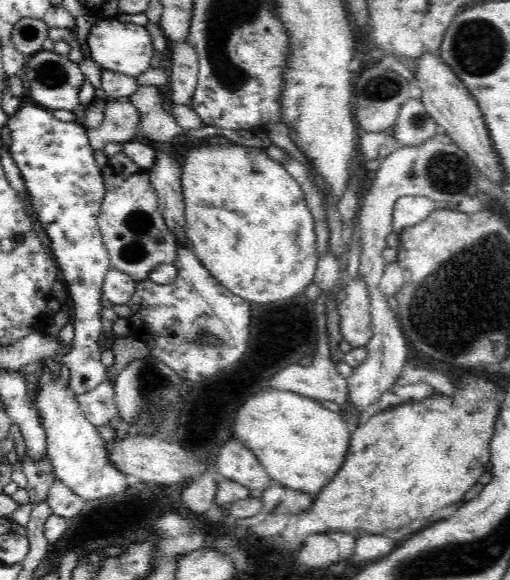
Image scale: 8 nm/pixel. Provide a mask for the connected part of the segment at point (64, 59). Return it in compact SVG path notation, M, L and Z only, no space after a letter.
M38 51L26 64L23 71L24 81L30 84L28 94L32 96L33 104L50 110L74 110L78 106L78 94L84 86L85 76L80 66L72 62L68 56L52 51Z

